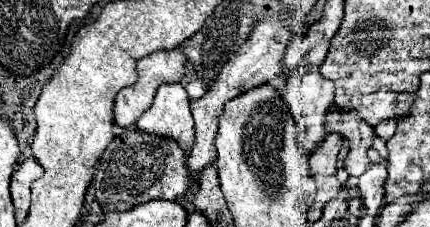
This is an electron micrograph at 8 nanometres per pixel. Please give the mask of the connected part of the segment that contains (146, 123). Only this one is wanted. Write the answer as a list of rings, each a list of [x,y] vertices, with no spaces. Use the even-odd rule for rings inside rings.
[[[163,84],[151,108],[139,118],[137,130],[161,138],[169,138],[185,150],[191,152],[195,132],[189,112],[189,96],[181,84]]]

